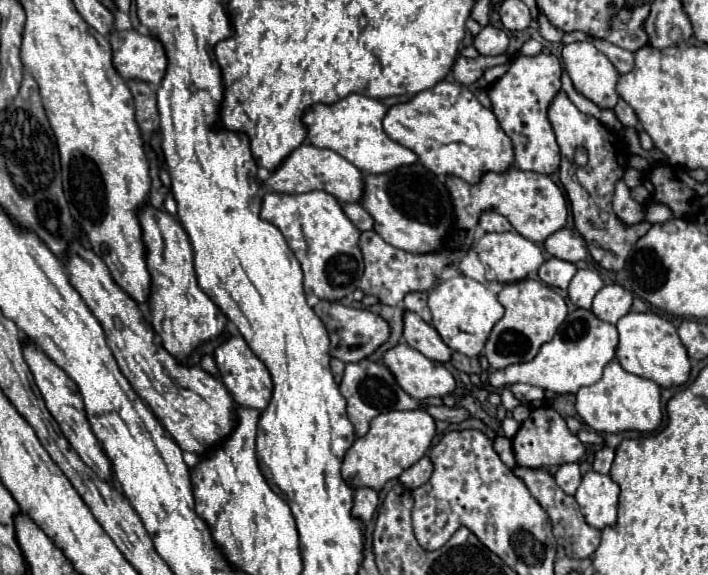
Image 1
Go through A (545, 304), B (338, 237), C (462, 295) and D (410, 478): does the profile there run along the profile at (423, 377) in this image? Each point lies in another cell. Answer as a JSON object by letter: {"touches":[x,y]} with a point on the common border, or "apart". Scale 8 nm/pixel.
{"A":"apart","B":"apart","C":"apart","D":"apart"}

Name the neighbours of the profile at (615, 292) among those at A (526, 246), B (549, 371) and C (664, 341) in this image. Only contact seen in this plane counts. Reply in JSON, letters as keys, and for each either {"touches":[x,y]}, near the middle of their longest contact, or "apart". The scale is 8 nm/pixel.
{"A":"apart","B":{"touches":[602,319]},"C":{"touches":[622,317]}}

